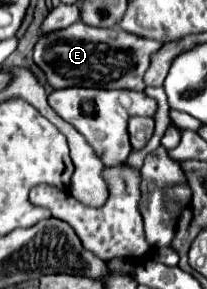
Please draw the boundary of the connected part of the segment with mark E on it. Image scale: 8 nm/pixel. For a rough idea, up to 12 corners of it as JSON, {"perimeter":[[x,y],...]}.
{"perimeter":[[73,23],[39,33],[53,89],[143,91],[159,41]]}

